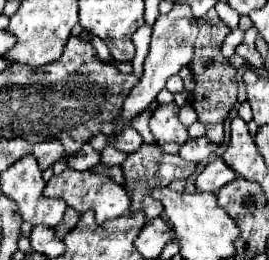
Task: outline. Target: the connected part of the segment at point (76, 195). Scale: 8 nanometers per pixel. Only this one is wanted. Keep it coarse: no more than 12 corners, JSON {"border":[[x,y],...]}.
{"border":[[65,168],[43,196],[63,198],[97,222],[127,214],[125,186],[89,170]]}

